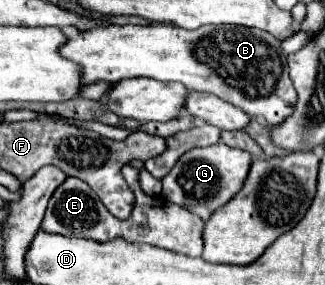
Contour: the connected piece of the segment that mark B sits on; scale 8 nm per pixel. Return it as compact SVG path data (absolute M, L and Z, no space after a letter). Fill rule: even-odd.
M109 25L109 27L95 27L89 31L79 33L79 37L69 39L65 47L61 47L61 55L85 67L83 83L95 81L109 81L117 83L121 79L131 77L149 77L157 81L177 81L183 83L189 91L207 91L217 95L219 99L243 109L251 117L261 117L267 125L275 127L281 125L295 109L297 93L289 79L287 69L287 55L281 49L281 43L273 39L273 35L265 35L265 31L257 31L251 27L237 27L237 25L203 25L195 31L187 31L175 25Z

